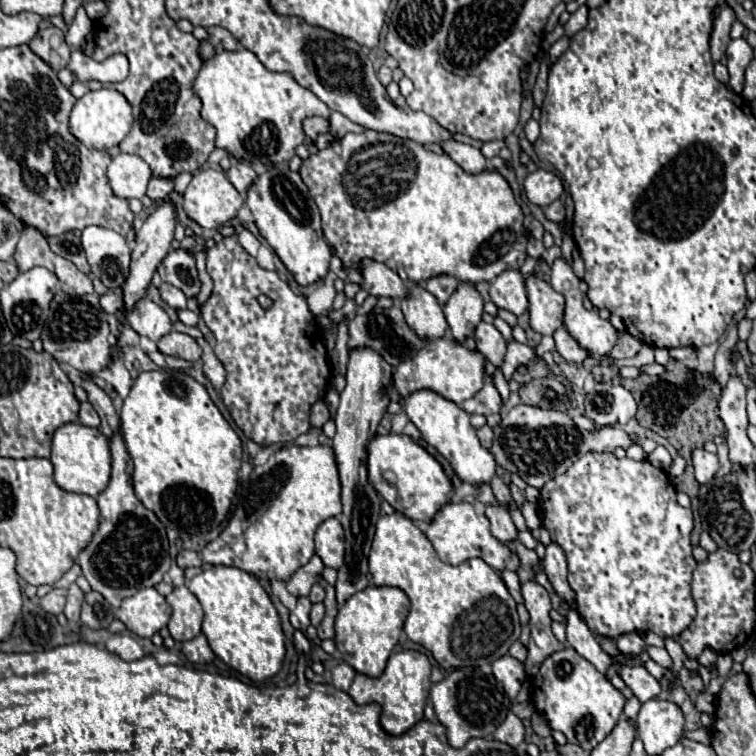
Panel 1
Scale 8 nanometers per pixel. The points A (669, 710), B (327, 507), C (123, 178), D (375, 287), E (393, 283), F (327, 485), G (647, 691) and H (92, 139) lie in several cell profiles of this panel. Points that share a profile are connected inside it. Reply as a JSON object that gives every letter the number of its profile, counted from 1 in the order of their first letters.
{"A":1,"B":2,"C":3,"D":4,"E":4,"F":2,"G":5,"H":6}

